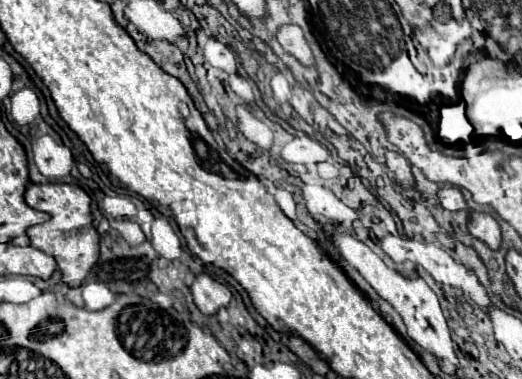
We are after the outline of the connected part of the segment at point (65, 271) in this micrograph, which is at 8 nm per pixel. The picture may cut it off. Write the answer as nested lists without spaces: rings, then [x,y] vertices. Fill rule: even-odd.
[[[30,183],[24,195],[26,203],[38,211],[50,213],[50,221],[30,227],[28,237],[30,245],[52,255],[62,269],[62,281],[68,287],[80,287],[94,267],[96,259],[100,257],[100,237],[98,231],[92,225],[92,213],[90,213],[90,197],[78,187],[78,185],[68,185],[68,183],[46,183],[46,185],[36,185]]]

